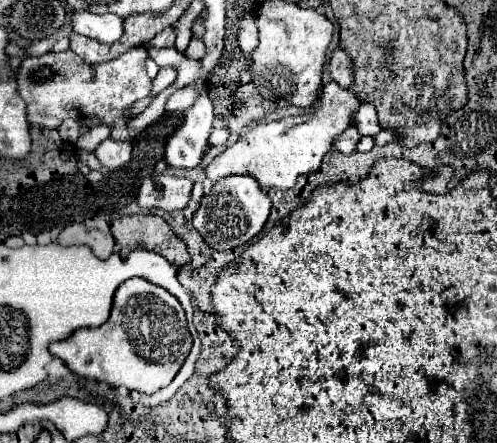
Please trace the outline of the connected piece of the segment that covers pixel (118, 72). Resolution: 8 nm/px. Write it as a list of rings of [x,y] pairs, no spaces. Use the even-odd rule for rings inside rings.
[[[140,45],[106,63],[86,63],[70,49],[22,59],[16,71],[16,85],[18,95],[28,107],[28,123],[42,125],[46,129],[58,129],[64,119],[100,117],[106,125],[114,125],[110,137],[130,141],[132,135],[126,129],[128,119],[124,119],[124,109],[150,95],[152,81],[146,75],[146,57],[148,51]]]

